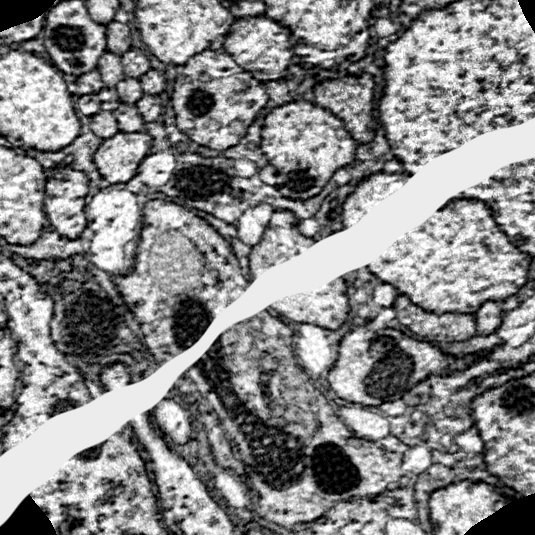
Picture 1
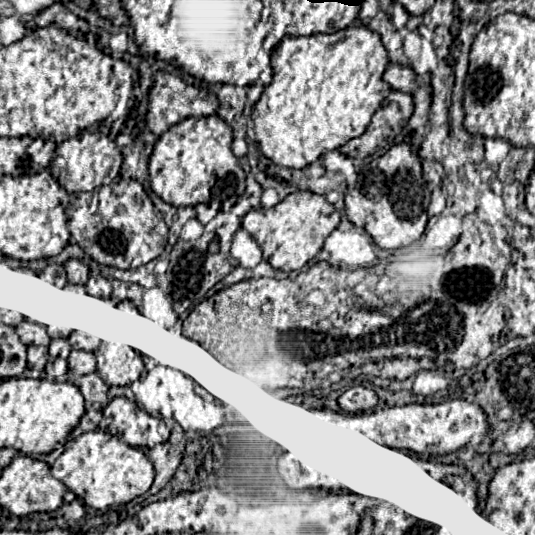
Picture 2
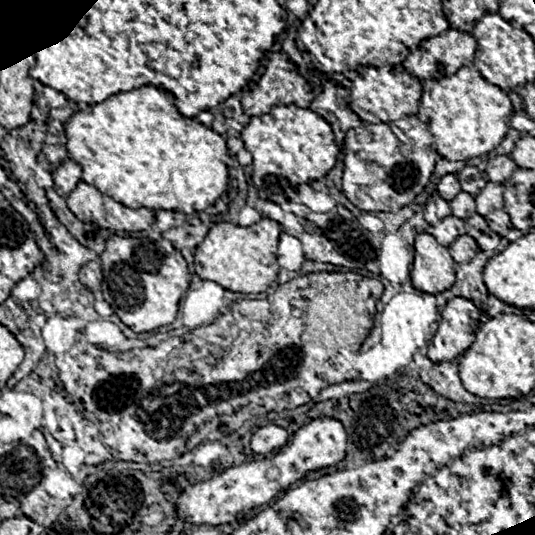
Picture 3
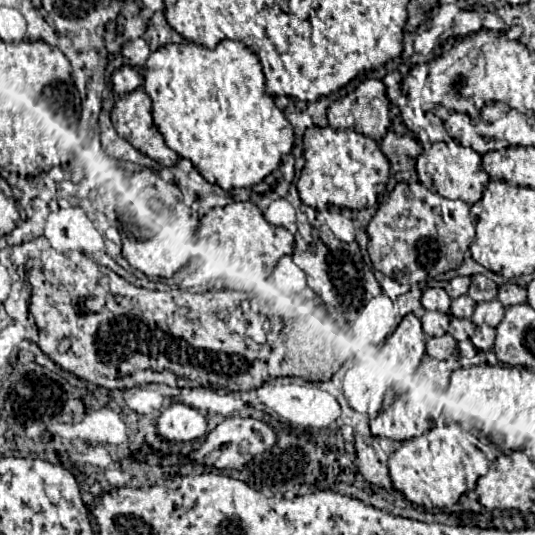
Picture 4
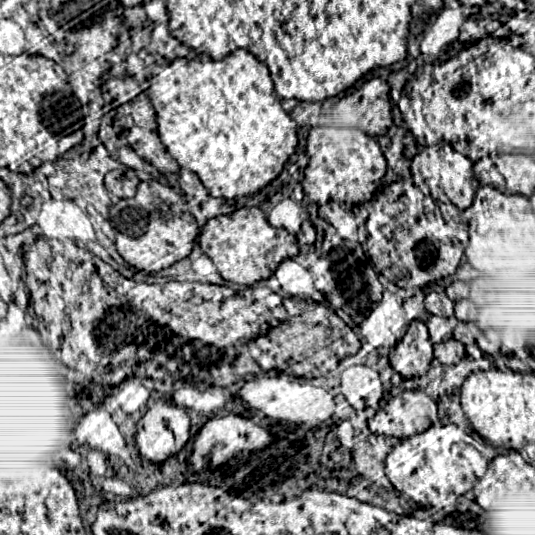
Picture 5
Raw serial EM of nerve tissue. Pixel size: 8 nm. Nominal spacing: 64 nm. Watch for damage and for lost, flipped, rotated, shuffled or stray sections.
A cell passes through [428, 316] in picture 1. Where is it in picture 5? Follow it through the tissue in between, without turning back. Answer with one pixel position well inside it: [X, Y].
[135, 122]

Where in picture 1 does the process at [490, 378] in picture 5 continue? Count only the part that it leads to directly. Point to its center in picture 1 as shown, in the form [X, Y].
[29, 106]

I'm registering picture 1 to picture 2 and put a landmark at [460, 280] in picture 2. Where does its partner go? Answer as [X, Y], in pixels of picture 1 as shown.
[331, 460]

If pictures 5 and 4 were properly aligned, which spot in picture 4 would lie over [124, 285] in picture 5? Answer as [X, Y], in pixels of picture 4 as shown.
[134, 295]

